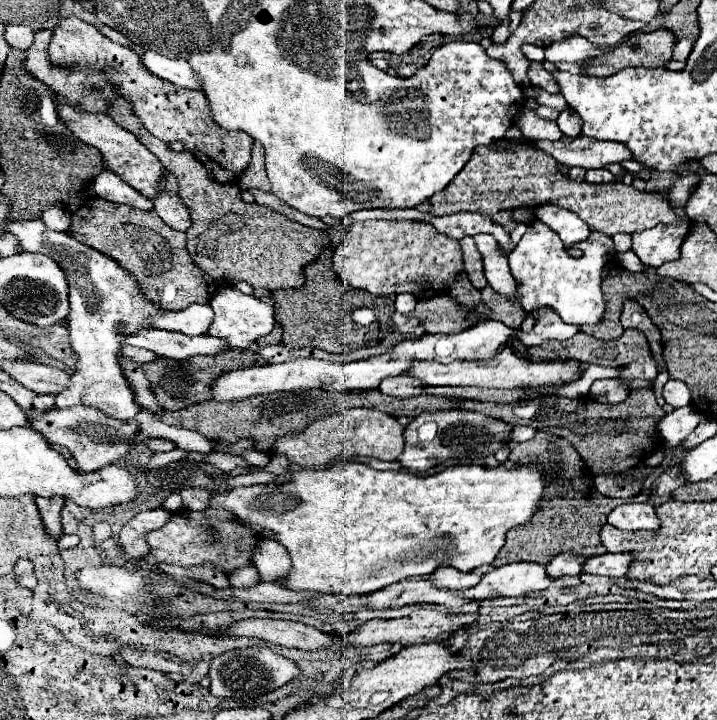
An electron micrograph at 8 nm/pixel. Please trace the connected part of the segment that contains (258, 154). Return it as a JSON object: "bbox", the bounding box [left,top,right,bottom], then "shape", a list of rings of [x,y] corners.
{"bbox":[239,142,271,192],"shape":[[[259,142],[253,144],[253,154],[251,154],[251,164],[247,166],[247,170],[241,174],[239,178],[239,188],[241,190],[263,190],[269,192],[271,184],[265,176],[265,152],[263,146]]]}

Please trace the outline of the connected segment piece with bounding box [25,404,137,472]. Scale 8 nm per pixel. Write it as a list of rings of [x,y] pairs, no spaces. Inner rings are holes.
[[[69,406],[69,408],[51,408],[45,412],[39,412],[31,408],[25,412],[29,418],[29,424],[33,430],[41,432],[49,444],[65,446],[71,456],[75,458],[79,470],[83,472],[93,472],[103,466],[109,466],[111,462],[123,460],[127,452],[135,446],[133,440],[137,436],[137,422],[121,422],[109,416],[103,416],[97,408],[91,406]]]

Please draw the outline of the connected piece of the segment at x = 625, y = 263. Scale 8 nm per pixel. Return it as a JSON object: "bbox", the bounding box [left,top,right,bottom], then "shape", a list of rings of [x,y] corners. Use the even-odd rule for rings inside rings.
{"bbox":[617,252,645,272],"shape":[[[625,252],[625,254],[617,254],[617,262],[623,266],[623,268],[627,268],[627,270],[631,270],[631,272],[645,272],[645,266],[637,260],[637,256],[635,256],[635,252]]]}

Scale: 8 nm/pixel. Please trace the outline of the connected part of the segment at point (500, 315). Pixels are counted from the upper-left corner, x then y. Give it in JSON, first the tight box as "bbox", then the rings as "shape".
{"bbox":[481,286,527,330],"shape":[[[491,286],[483,288],[481,300],[487,308],[487,316],[483,316],[481,320],[499,320],[509,328],[519,330],[523,320],[527,318],[527,312],[523,310],[523,306],[519,302],[511,302],[509,298],[495,292]]]}

